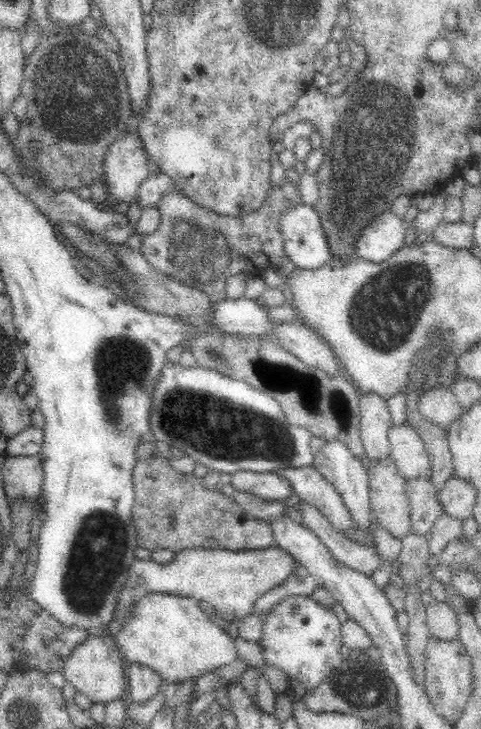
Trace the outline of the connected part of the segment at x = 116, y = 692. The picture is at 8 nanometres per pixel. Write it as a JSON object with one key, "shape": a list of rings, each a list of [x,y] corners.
{"shape":[[[111,635],[90,636],[77,646],[64,664],[61,673],[76,692],[85,694],[94,704],[108,704],[126,699],[127,678],[122,668],[121,651]]]}

